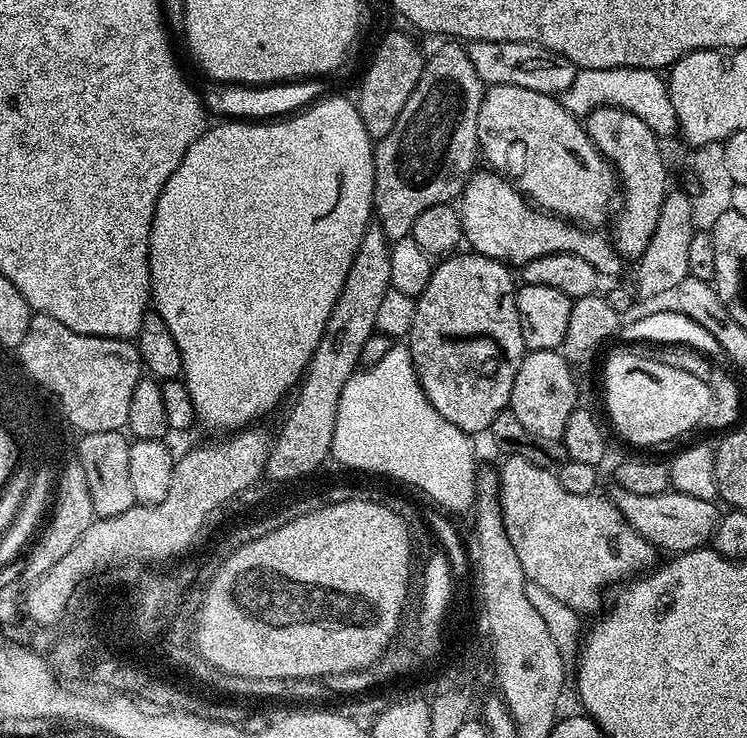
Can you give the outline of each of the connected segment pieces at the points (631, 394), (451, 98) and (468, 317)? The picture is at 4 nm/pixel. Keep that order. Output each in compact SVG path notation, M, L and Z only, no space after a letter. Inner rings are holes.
M631 350L616 352L604 364L604 400L608 403L608 416L612 424L632 444L664 444L704 420L704 415L714 408L712 390L707 379L694 378L686 370L674 370L674 366L662 366L650 358L638 358Z
M444 42L444 45L437 50L433 56L429 55L424 61L424 69L418 78L418 84L414 86L414 94L410 94L410 98L406 98L406 106L402 106L402 114L398 114L398 122L394 122L394 130L390 130L390 134L386 134L386 138L382 138L374 148L374 190L372 191L372 210L374 213L375 223L384 231L384 235L389 241L401 240L404 236L411 233L414 226L414 218L418 218L418 214L422 214L422 210L430 210L430 206L438 206L439 204L447 204L455 201L463 192L465 184L468 183L469 176L472 175L477 167L476 156L478 160L478 106L484 97L485 83L480 80L478 70L468 57L467 47L460 42Z
M464 250L441 259L433 267L426 290L416 300L406 343L420 385L426 398L430 398L434 410L438 410L438 414L442 414L446 422L454 422L454 426L458 426L463 432L487 433L496 415L509 407L514 378L526 355L516 305L517 291L518 284L514 279L513 269L507 263Z

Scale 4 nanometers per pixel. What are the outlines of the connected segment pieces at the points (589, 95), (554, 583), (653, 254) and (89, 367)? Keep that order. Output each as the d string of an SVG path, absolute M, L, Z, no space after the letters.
M581 68L569 88L562 93L562 103L564 109L577 118L587 118L596 108L621 108L642 118L642 122L646 122L646 126L661 138L667 138L678 128L674 102L668 93L665 77L655 68Z
M510 456L503 462L505 464L498 468L500 506L504 513L504 525L510 538L510 546L514 546L518 562L522 562L525 577L538 583L547 593L554 594L555 598L573 611L579 614L596 611L599 613L600 584L616 584L619 580L627 581L629 578L639 577L657 563L657 549L640 536L634 526L628 524L616 503L609 497L607 500L600 496L601 494L569 494L562 490L555 471L534 466L526 462L526 458Z
M669 191L662 202L662 210L658 218L658 226L646 246L646 250L638 257L640 264L636 268L637 293L644 296L660 296L671 292L682 278L688 276L690 266L690 242L694 235L692 228L692 200L684 192Z
M38 312L29 319L26 334L18 346L18 363L27 375L29 372L32 380L51 384L55 388L64 401L68 423L73 429L77 428L77 433L119 432L127 425L130 398L134 395L134 386L138 386L142 378L140 352L132 340L78 334L70 330L70 326L62 326L58 318Z

